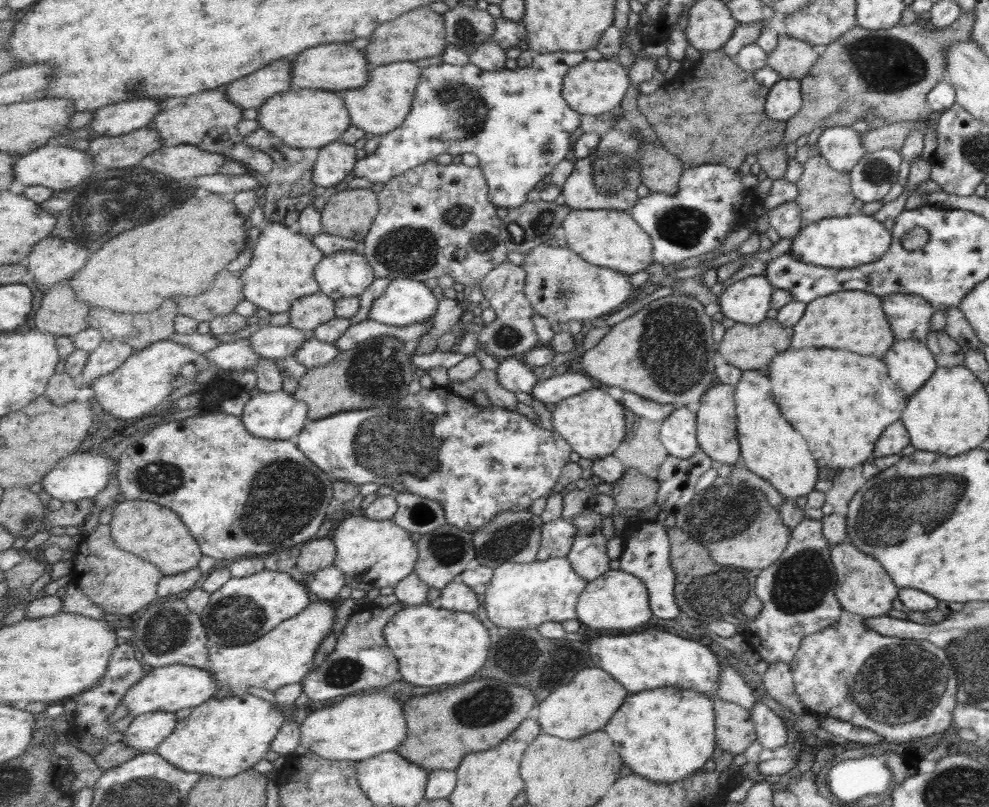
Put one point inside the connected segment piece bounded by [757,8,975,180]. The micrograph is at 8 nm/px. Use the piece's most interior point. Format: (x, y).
(889, 72)

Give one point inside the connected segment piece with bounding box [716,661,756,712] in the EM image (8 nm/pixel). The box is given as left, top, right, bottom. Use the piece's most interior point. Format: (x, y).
(732, 688)

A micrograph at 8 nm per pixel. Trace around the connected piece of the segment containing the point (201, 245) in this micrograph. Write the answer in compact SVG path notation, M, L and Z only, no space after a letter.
M207 192L202 193L202 196L208 198L202 202L200 198L192 198L180 208L172 210L168 216L128 230L108 242L102 250L92 253L88 265L71 278L71 285L79 298L93 308L101 306L116 312L146 313L158 310L168 298L174 299L180 295L200 296L208 292L218 276L228 268L228 264L246 250L250 240L250 218L238 212L234 200L224 200L217 193Z

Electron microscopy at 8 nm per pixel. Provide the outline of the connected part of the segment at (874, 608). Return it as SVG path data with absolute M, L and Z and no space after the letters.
M848 540L831 546L831 561L837 578L835 595L843 610L865 616L866 619L888 615L899 588L880 562L858 550Z

